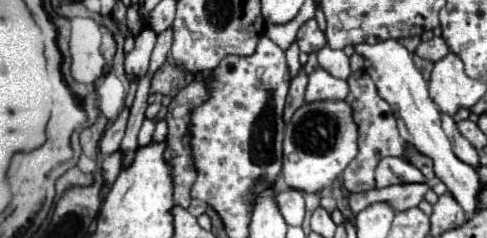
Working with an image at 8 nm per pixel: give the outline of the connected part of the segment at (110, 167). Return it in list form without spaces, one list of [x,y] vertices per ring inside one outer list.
[[[121,152],[105,156],[101,168],[103,168],[103,180],[105,180],[105,186],[101,188],[101,198],[103,198],[107,194],[107,190],[109,190],[109,186],[117,180],[117,176],[121,172]]]

